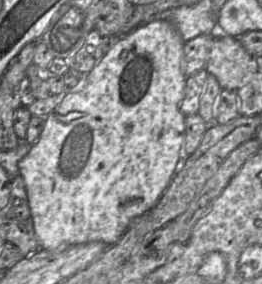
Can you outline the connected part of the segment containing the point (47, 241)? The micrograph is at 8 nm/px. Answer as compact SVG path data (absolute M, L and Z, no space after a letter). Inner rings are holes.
M156 18L112 40L112 47L88 74L77 92L69 93L47 118L39 139L19 162L34 231L40 249L99 241L116 244L134 219L152 209L182 163L185 115L181 103L187 77L181 69L184 40L168 20Z

